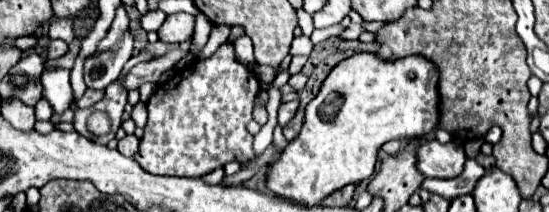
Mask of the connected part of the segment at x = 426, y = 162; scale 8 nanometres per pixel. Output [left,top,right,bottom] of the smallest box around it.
[416,140,464,178]

